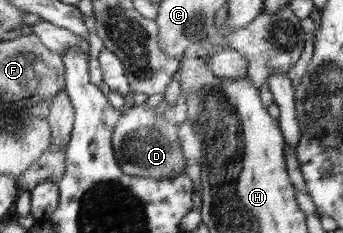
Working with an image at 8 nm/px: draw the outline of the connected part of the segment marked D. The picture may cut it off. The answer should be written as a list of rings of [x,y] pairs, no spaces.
[[[144,104],[124,109],[112,136],[117,162],[123,167],[125,174],[130,173],[135,177],[149,177],[159,180],[175,179],[169,175],[183,170],[190,164],[182,153],[178,141],[178,131],[179,125],[173,120],[167,122],[163,115],[157,113],[157,106],[147,107]]]

